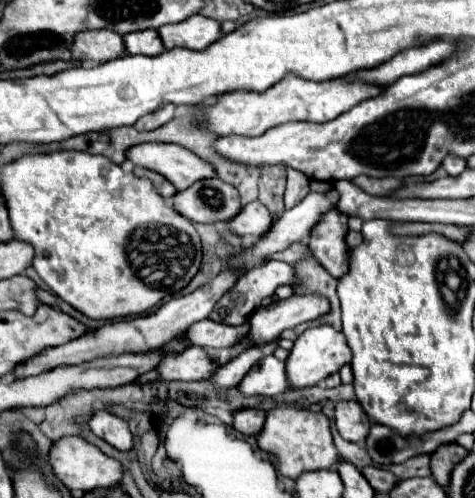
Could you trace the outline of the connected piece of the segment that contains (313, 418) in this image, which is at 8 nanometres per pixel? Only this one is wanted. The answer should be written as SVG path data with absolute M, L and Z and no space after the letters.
M271 409L267 411L267 423L257 435L257 443L263 451L277 459L277 467L285 477L297 479L301 473L317 469L335 469L339 463L339 453L331 437L329 419L323 413L313 413L307 409Z

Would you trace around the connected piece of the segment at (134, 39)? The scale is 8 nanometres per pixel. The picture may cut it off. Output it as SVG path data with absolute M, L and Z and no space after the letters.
M157 29L127 33L123 37L123 41L125 41L127 53L131 53L131 55L159 55L165 51Z

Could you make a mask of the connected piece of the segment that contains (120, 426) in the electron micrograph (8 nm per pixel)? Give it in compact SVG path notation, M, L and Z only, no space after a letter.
M107 409L95 411L91 421L89 421L89 427L97 437L105 439L115 449L127 451L133 447L133 437L131 437L131 431L127 427L127 421L111 415Z

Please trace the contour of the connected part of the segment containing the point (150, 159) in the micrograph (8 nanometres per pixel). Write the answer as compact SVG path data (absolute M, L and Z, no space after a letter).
M139 143L127 149L127 161L135 167L151 169L171 181L179 191L191 183L215 177L215 169L195 153L175 143Z

